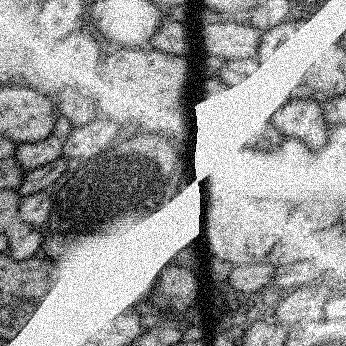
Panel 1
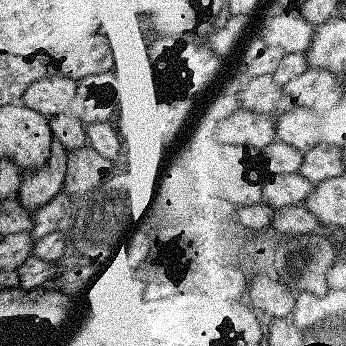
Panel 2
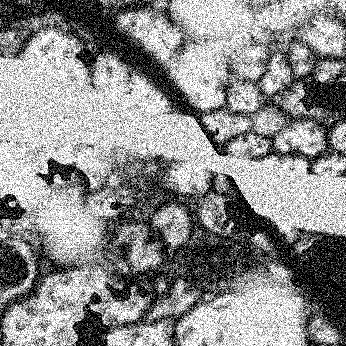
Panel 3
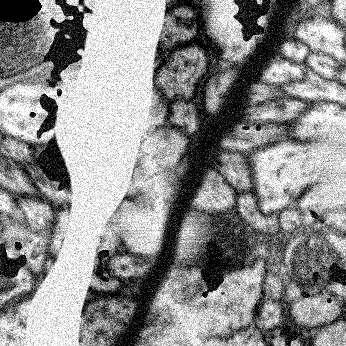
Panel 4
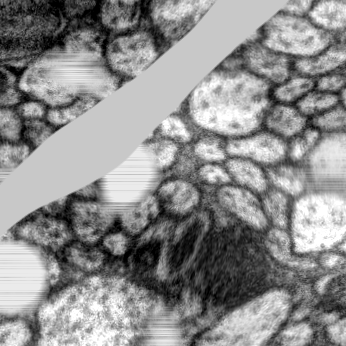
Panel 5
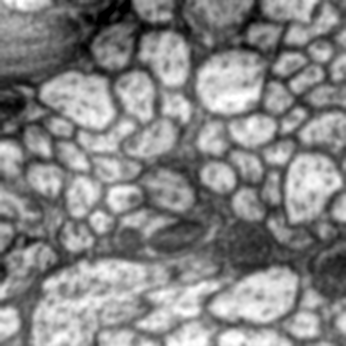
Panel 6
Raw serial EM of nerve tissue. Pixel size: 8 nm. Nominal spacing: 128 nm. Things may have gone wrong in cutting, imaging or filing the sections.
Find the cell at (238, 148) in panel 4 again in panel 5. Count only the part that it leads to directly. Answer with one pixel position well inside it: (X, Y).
(289, 180)

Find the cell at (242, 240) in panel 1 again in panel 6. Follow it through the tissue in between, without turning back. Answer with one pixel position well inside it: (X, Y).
(309, 181)

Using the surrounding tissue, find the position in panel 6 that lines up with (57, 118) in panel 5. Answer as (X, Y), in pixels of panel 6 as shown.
(76, 144)

